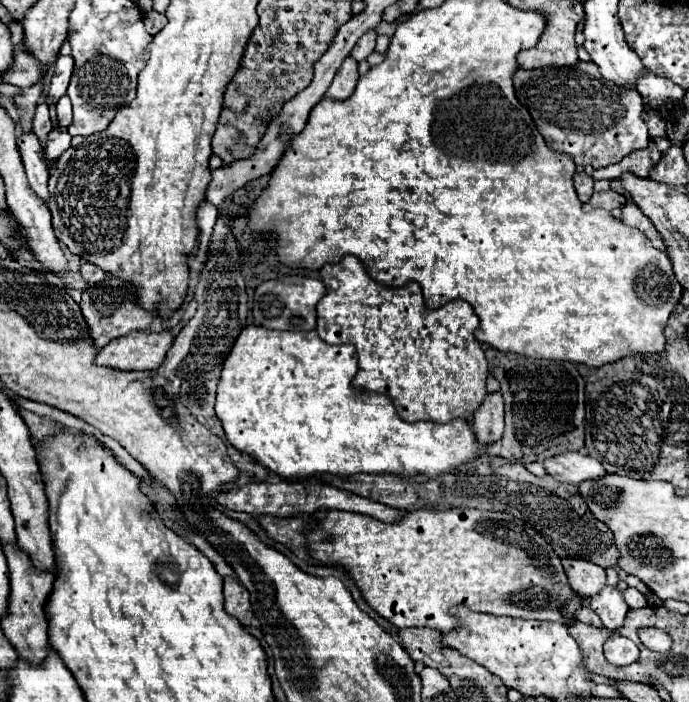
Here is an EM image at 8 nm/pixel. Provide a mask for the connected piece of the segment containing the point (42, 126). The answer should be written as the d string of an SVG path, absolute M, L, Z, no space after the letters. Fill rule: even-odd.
M38 104L36 108L36 116L34 116L34 134L40 140L40 146L44 148L46 136L52 130L52 122L50 122L50 114L48 114L48 106L46 104Z

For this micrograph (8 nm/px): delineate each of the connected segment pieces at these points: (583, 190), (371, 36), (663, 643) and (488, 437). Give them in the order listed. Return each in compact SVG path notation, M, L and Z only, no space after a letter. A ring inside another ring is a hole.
M578 172L578 174L574 176L574 188L576 188L576 194L578 194L580 202L590 200L590 196L592 196L592 186L594 186L594 180L592 180L588 174Z
M368 30L358 42L356 42L356 46L354 46L354 50L350 52L350 56L354 58L354 60L366 60L372 52L374 52L374 46L376 46L376 32L374 30Z
M642 628L642 630L638 630L638 636L646 648L656 650L656 652L668 652L672 646L672 638L666 636L666 632L662 632L658 628Z
M488 394L484 404L478 408L472 420L472 430L482 446L492 446L502 438L504 432L504 404L502 394Z

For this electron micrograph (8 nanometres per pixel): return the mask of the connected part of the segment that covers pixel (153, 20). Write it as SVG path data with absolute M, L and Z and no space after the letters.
M150 10L150 12L144 14L144 24L146 24L146 30L154 36L154 34L158 34L166 26L166 16L160 14L160 12Z

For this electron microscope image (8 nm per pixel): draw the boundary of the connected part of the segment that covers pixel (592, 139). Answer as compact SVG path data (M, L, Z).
M578 60L578 64L574 66L560 66L560 68L532 68L532 70L518 68L512 78L514 78L514 88L516 88L516 98L530 112L546 144L556 152L564 152L572 156L572 160L580 166L590 164L592 168L604 168L608 164L620 162L624 156L628 156L634 150L648 148L650 144L648 128L644 120L640 118L644 102L638 90L618 86L602 78L594 62Z

